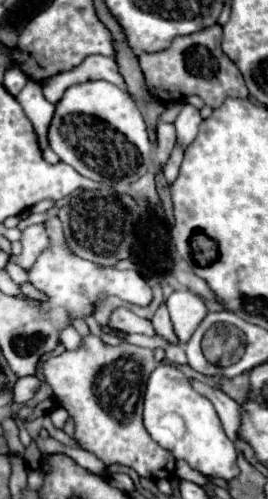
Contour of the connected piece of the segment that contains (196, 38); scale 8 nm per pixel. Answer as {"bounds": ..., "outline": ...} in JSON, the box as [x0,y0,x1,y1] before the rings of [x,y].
{"bounds":[140,24,248,108],"outline":[[[214,24],[196,34],[174,38],[172,46],[168,50],[162,50],[160,54],[144,54],[144,58],[140,58],[140,68],[146,76],[146,86],[154,94],[154,98],[160,102],[170,102],[182,100],[190,94],[198,94],[210,108],[218,108],[228,96],[248,98],[244,78],[236,64],[220,50],[220,40],[222,28]]]}

